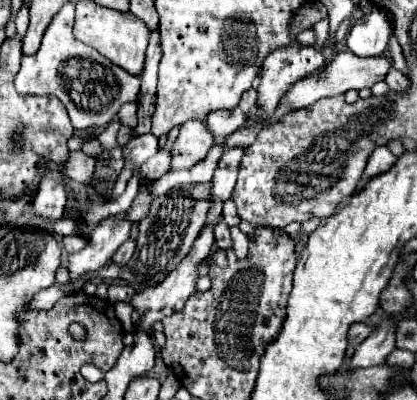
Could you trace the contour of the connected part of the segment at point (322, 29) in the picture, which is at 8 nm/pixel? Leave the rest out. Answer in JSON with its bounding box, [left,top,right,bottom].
[312,17,328,49]

